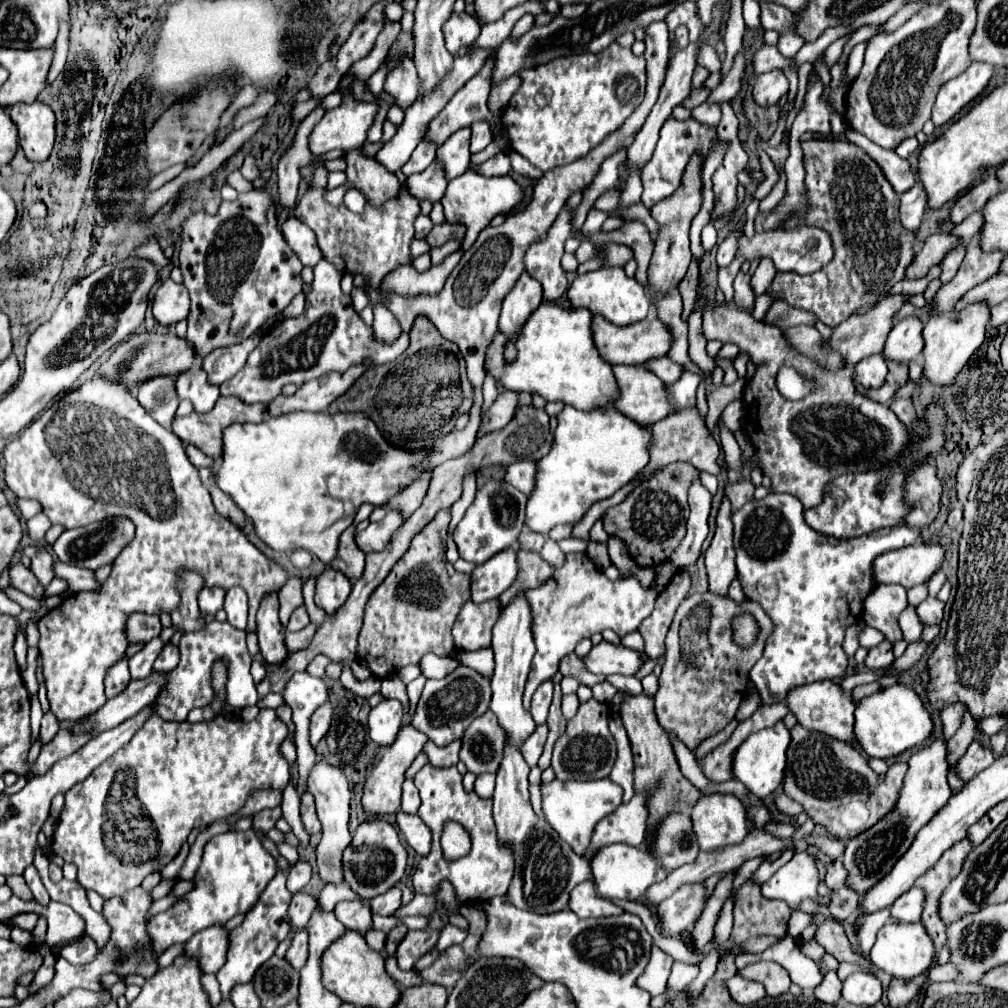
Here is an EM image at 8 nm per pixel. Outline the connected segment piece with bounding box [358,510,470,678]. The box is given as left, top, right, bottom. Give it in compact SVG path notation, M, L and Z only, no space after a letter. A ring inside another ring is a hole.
M450 510L438 512L438 516L412 540L408 552L394 564L390 574L384 582L372 592L366 610L364 610L364 624L358 636L358 656L374 656L374 676L386 678L396 674L400 668L408 664L420 664L422 656L432 652L438 656L448 656L454 650L452 640L452 624L464 602L470 598L470 576L460 574L452 568L446 560L446 538L448 538L448 524L450 524Z

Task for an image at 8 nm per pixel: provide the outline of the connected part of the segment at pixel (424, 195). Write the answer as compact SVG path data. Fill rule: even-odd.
M434 160L424 172L408 178L408 192L418 200L436 202L444 196L446 184L448 180L444 176L444 168L440 168L440 164L436 164Z

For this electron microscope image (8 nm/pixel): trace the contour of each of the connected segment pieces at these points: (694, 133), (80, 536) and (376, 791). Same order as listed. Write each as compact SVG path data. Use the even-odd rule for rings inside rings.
M668 118L660 130L660 140L658 140L658 146L654 150L654 156L642 170L642 186L644 186L642 204L646 208L652 208L656 202L672 196L676 192L676 188L680 188L688 160L692 156L700 156L700 160L704 162L708 158L708 154L714 150L716 140L718 140L716 128L700 124L694 118L688 118L688 120Z
M112 516L102 522L94 522L94 524L88 524L82 528L74 528L74 530L66 530L52 544L52 550L60 562L66 562L66 564L72 564L78 568L98 570L100 566L114 562L114 558L132 542L134 532L136 532L136 526L132 524L132 520L128 520L126 516Z
M406 724L404 728L400 728L398 738L394 740L394 744L388 746L388 750L380 756L380 760L372 766L372 770L366 776L364 796L362 796L362 804L364 804L366 812L372 812L372 814L392 814L392 812L400 810L402 782L406 778L404 774L410 768L410 764L414 762L414 758L422 752L422 748L424 748L426 742L428 742L428 736L424 736L412 724Z

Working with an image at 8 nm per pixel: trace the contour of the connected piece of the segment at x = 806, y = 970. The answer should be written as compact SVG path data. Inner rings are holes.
M789 934L784 936L782 940L778 940L770 948L766 948L764 952L760 952L760 954L752 954L752 952L738 954L736 956L736 968L742 970L748 964L760 962L760 960L772 960L772 962L782 964L788 970L792 982L798 984L804 992L816 990L816 986L822 980L820 968L808 956L802 954L799 943Z

